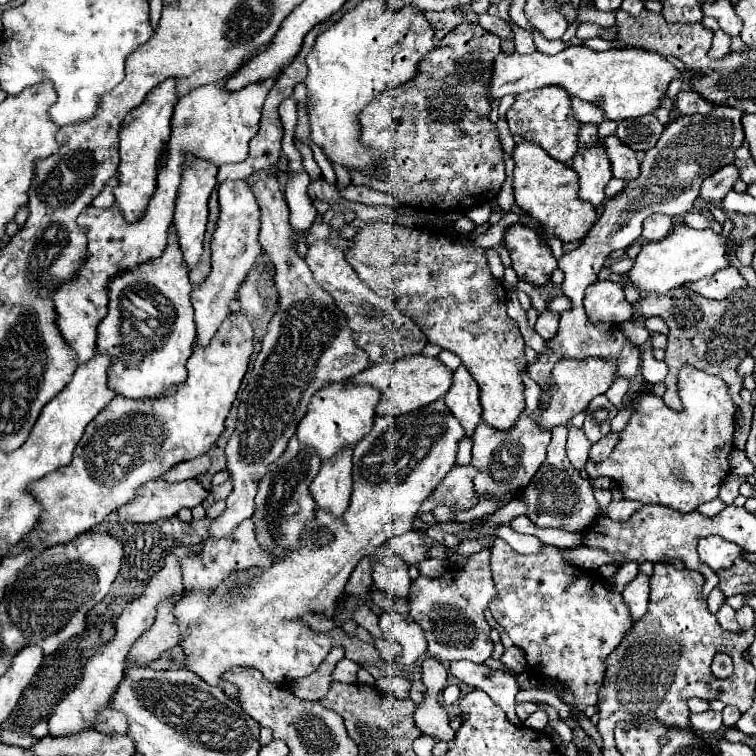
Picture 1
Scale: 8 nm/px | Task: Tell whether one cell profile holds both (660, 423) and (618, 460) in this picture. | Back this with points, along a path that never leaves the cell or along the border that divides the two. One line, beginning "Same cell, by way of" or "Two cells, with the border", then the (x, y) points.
Same cell, by way of (644, 442), (642, 454)

